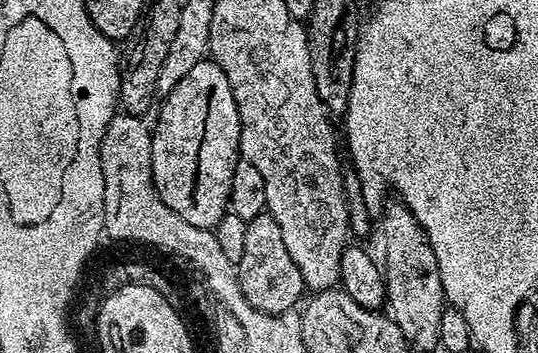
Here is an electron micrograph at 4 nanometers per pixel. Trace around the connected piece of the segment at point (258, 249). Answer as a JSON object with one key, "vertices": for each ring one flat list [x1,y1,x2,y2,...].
{"vertices":[[266,211,247,222,245,227,245,251,241,255,237,266,237,276,245,299,257,311,289,313,304,300,305,286,301,279,301,271,297,271,297,263,293,263,289,250,285,247,285,238,281,235,281,227,277,227,277,219,273,219,270,213]]}

